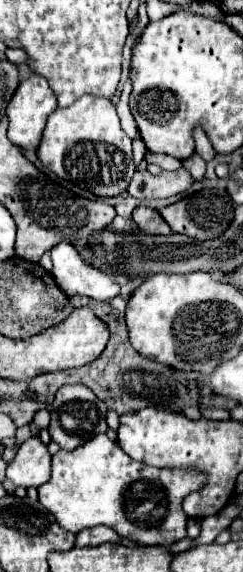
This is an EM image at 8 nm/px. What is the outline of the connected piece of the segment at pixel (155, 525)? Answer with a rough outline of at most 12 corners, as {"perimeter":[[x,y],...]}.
{"perimeter":[[107,435],[53,455],[39,501],[71,533],[187,537],[195,469],[133,461]]}

